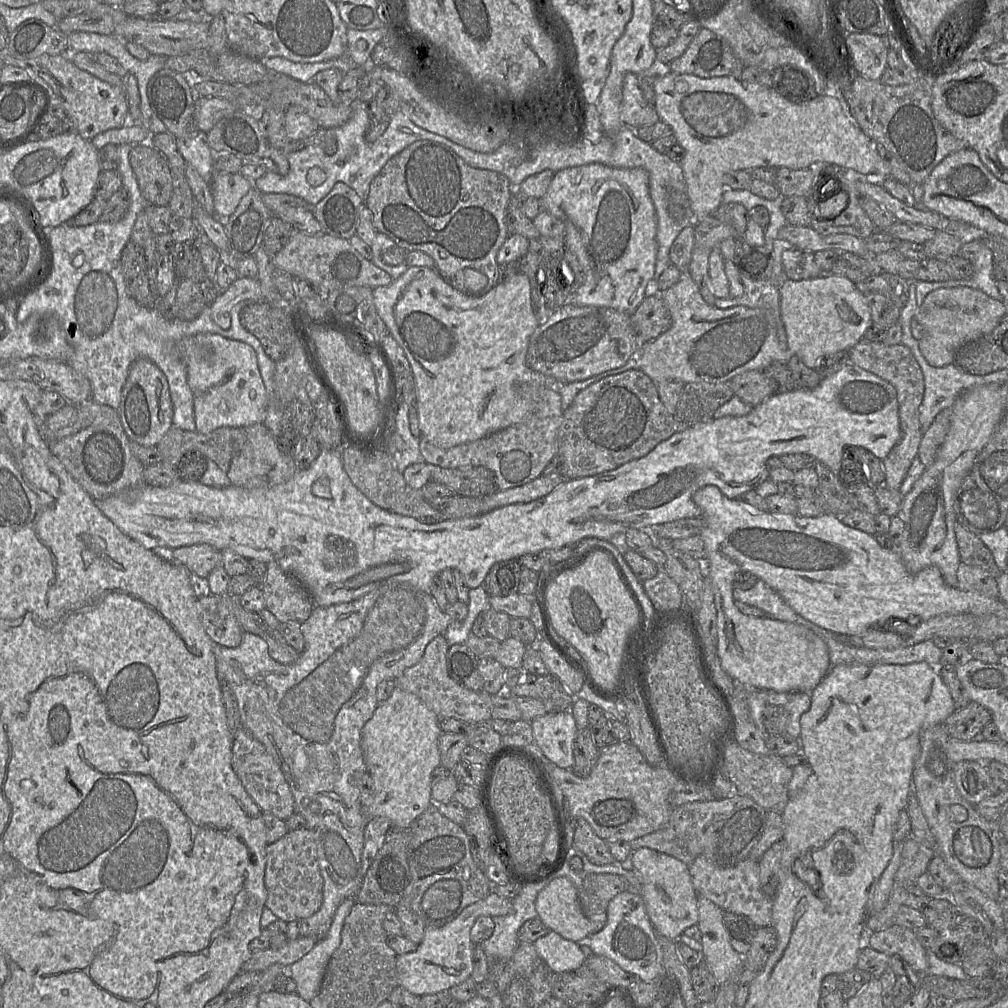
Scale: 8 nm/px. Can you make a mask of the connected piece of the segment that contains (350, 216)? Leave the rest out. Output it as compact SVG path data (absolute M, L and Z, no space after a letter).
M338 182L311 211L324 233L349 240L356 234L363 200L347 184Z

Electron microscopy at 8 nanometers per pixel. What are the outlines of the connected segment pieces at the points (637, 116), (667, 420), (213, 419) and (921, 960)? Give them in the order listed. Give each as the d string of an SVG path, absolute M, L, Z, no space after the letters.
M627 73L623 80L620 117L625 126L638 129L660 121L653 104L643 97L639 87L639 76Z
M629 370L606 377L582 390L572 405L564 411L558 429L558 455L565 463L565 477L578 479L614 470L630 461L640 459L659 443L676 433L676 422L662 403L656 384L641 370Z
M199 333L175 341L175 351L185 364L194 397L196 431L208 434L221 427L263 424L268 395L255 350L247 343L215 333Z
M892 924L885 929L867 933L864 946L870 946L890 957L898 955L918 974L927 974L926 949L919 943L911 928Z

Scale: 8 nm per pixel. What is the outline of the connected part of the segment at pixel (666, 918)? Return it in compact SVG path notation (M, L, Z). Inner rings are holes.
M646 847L633 850L631 862L642 884L641 897L647 915L658 934L676 941L685 929L698 924L698 895L692 883L689 865L673 856Z

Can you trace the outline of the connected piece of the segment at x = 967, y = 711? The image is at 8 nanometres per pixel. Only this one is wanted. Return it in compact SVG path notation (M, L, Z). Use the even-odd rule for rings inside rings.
M970 701L969 704L954 712L942 723L950 738L969 742L992 722L992 715L982 705Z

